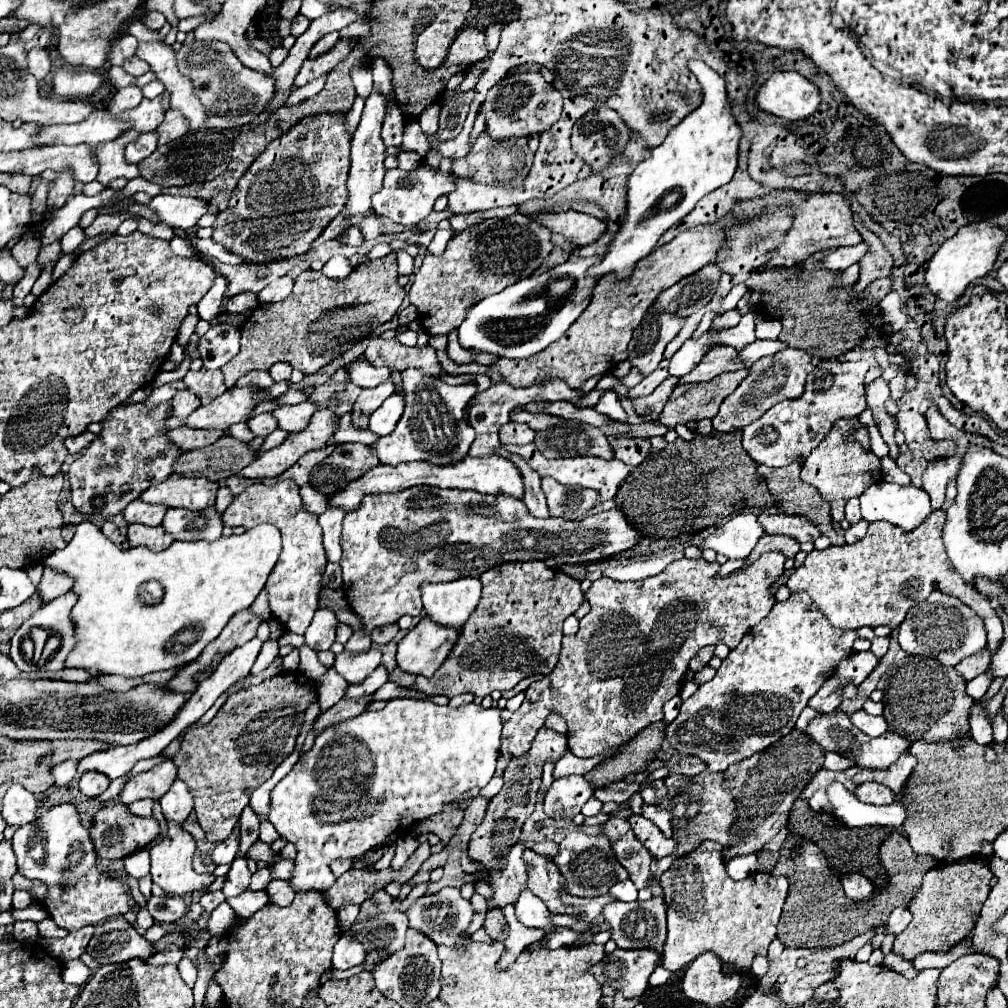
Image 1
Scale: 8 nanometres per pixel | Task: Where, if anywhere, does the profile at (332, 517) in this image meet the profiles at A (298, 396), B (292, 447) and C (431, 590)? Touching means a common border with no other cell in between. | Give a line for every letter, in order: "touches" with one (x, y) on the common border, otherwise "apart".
A: apart
B: apart
C: apart

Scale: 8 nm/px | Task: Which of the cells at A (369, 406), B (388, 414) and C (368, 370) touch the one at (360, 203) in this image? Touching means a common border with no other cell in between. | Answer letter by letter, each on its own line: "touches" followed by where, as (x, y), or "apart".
A: apart
B: apart
C: apart

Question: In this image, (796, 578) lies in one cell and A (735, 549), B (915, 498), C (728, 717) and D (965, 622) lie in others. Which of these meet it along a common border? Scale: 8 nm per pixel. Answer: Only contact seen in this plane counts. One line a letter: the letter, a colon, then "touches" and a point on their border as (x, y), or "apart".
A: apart
B: touches (899, 526)
C: touches (822, 612)
D: touches (961, 601)

